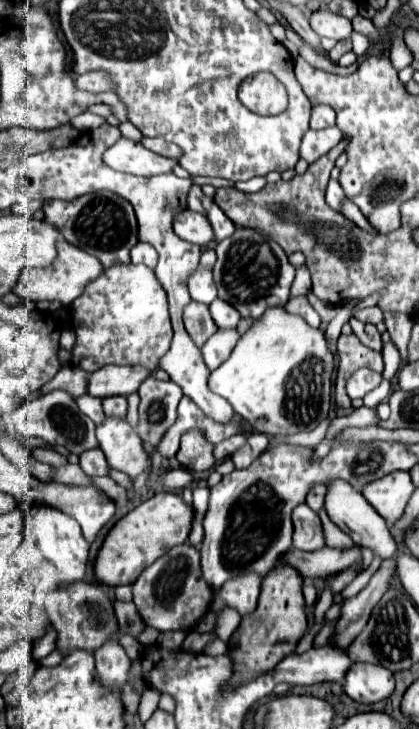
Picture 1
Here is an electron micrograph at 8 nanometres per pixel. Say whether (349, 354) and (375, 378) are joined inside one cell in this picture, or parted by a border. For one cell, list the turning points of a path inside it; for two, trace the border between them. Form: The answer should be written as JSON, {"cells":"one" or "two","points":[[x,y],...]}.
{"cells":"two","points":[[351,399],[348,396],[346,386],[347,381],[352,377],[352,374],[356,373],[356,370],[369,368],[381,373]]}

